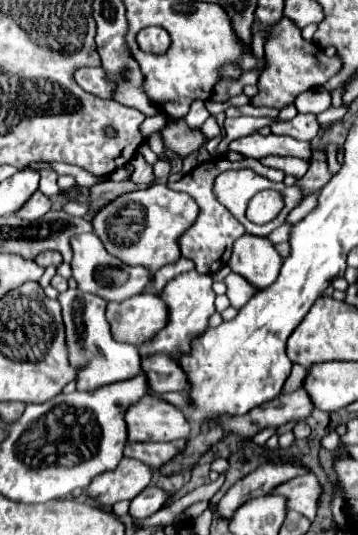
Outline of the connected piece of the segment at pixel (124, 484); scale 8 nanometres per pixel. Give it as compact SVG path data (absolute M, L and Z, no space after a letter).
M124 457L114 471L106 471L92 479L88 495L102 505L114 505L122 499L134 499L144 487L150 485L152 469L138 459Z

